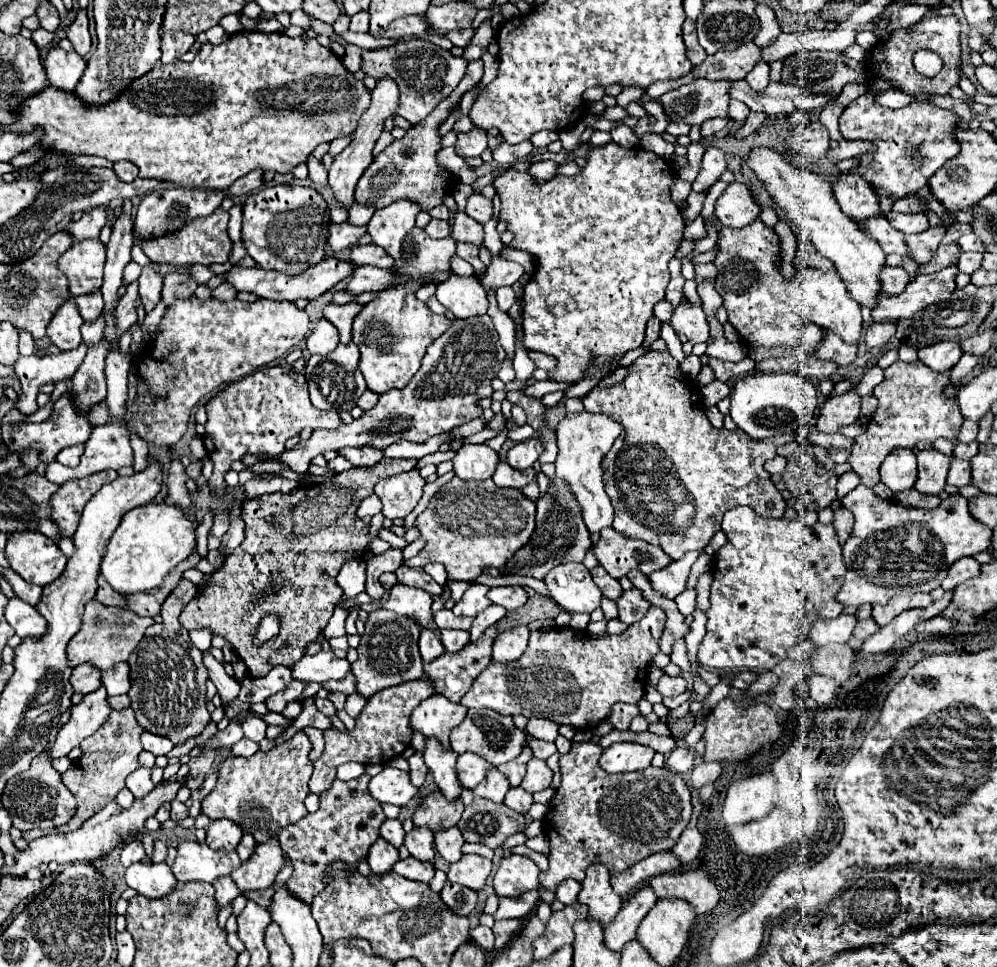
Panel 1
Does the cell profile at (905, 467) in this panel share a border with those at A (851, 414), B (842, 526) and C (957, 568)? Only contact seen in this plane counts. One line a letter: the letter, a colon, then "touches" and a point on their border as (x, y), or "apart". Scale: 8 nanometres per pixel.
A: apart
B: apart
C: apart

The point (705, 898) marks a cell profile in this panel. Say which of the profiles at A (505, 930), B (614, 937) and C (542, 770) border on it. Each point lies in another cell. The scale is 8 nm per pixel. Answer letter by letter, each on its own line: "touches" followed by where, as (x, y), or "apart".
A: apart
B: touches (653, 890)
C: apart

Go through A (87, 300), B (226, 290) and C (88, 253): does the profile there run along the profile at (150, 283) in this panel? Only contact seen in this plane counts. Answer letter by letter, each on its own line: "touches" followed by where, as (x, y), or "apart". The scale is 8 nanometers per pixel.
A: apart
B: apart
C: apart

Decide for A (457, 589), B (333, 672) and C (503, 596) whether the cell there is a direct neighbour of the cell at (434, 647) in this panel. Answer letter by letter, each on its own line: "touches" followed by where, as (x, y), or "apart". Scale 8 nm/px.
A: apart
B: apart
C: apart

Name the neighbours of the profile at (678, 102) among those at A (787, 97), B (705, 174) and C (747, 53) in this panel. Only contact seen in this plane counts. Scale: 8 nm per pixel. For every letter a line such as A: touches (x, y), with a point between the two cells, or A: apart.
A: touches (729, 90)
B: apart
C: touches (714, 80)

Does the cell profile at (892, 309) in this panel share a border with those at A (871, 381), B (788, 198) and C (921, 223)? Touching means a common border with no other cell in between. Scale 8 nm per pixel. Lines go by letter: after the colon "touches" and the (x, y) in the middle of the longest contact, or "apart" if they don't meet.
A: apart
B: touches (875, 301)
C: apart

